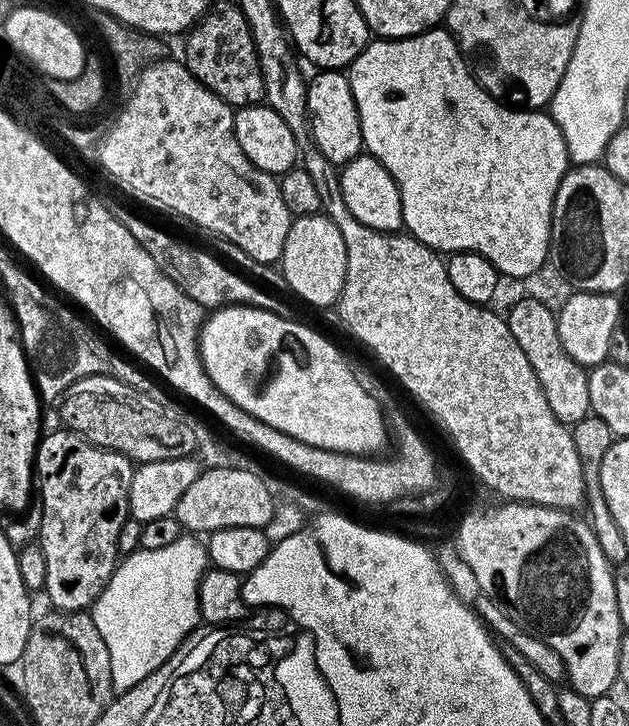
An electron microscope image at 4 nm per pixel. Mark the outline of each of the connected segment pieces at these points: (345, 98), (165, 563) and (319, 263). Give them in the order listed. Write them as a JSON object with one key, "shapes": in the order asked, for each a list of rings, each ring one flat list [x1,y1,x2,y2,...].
{"shapes":[[[320,70,317,76,307,81,308,93,308,122,309,130,316,143,318,150,329,159,335,166,343,166,352,161,356,156,365,151,364,139,362,138,362,122,358,118,358,106,354,102,352,87,347,75,340,70]],[[182,534,178,542,166,546,166,550,139,550,125,555,112,571,110,582,96,599,90,609,94,626,98,626,98,634,102,634,102,642,106,642,106,650,110,650,110,678,112,691,119,694,130,690,138,682,156,672,170,659,181,651,184,639,201,623,198,610,198,586,210,565,208,550,200,544,195,535]],[[323,214,295,217,290,226,290,234,286,234,286,246,280,255,278,268,284,271,284,280,294,295,301,296,306,303,316,308,328,308,331,304,333,307,339,301,346,278,346,242,342,242,338,226,334,226,334,222,330,222,330,218]]]}

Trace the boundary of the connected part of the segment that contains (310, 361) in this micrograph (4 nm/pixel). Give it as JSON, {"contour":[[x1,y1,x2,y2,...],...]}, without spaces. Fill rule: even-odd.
{"contour":[[246,304,217,308,205,319,200,330,200,363,214,386,234,406,246,410,266,426,298,438,322,450,345,452,355,456,380,454,390,444,390,424,384,420,380,404,360,385,360,380,348,369,340,352,320,332,288,316,279,316]]}

